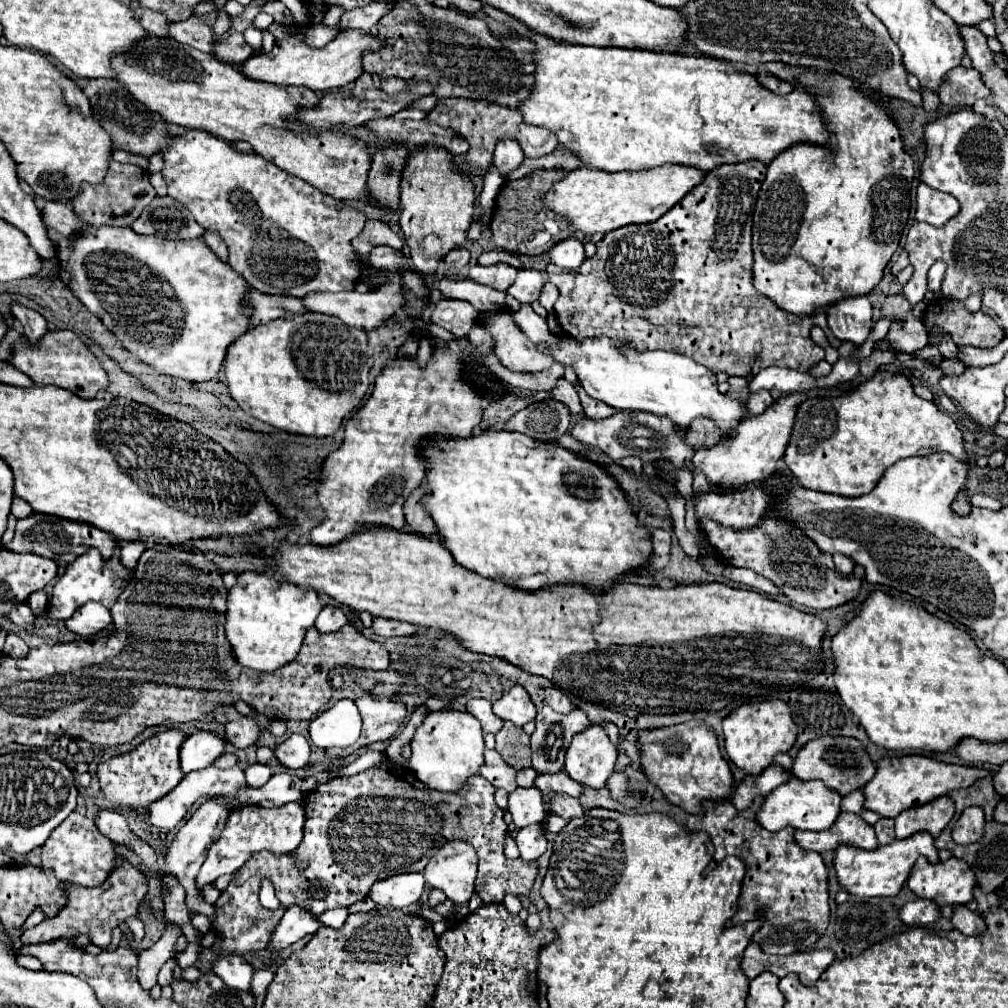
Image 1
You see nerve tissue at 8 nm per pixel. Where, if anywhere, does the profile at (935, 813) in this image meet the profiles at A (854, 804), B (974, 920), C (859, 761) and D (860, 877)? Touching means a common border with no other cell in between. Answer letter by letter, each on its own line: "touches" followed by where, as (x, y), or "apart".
A: apart
B: apart
C: apart
D: touches (917, 832)

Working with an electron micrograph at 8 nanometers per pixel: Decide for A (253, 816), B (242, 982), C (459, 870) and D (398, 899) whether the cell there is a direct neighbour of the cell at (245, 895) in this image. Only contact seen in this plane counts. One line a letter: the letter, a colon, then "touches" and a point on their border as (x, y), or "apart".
A: touches (280, 853)
B: touches (232, 952)
C: touches (465, 842)
D: touches (391, 876)

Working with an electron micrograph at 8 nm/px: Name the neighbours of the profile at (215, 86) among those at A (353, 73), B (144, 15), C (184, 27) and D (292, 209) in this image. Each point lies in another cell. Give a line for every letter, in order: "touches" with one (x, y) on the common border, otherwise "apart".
A: touches (272, 84)
B: touches (157, 36)
C: touches (188, 45)
D: touches (298, 176)

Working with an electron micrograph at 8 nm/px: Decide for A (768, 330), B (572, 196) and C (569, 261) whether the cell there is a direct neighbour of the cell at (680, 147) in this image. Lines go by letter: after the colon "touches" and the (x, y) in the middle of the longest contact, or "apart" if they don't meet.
A: touches (738, 162)
B: touches (644, 168)
C: apart

